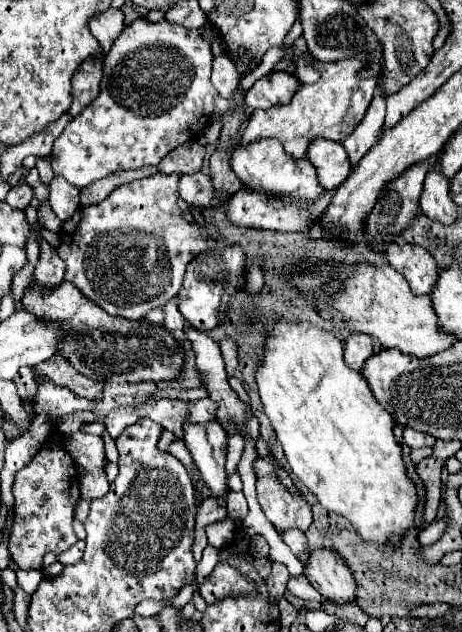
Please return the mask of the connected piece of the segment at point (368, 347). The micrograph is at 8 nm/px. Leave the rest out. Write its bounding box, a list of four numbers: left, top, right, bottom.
[343,333,375,371]

